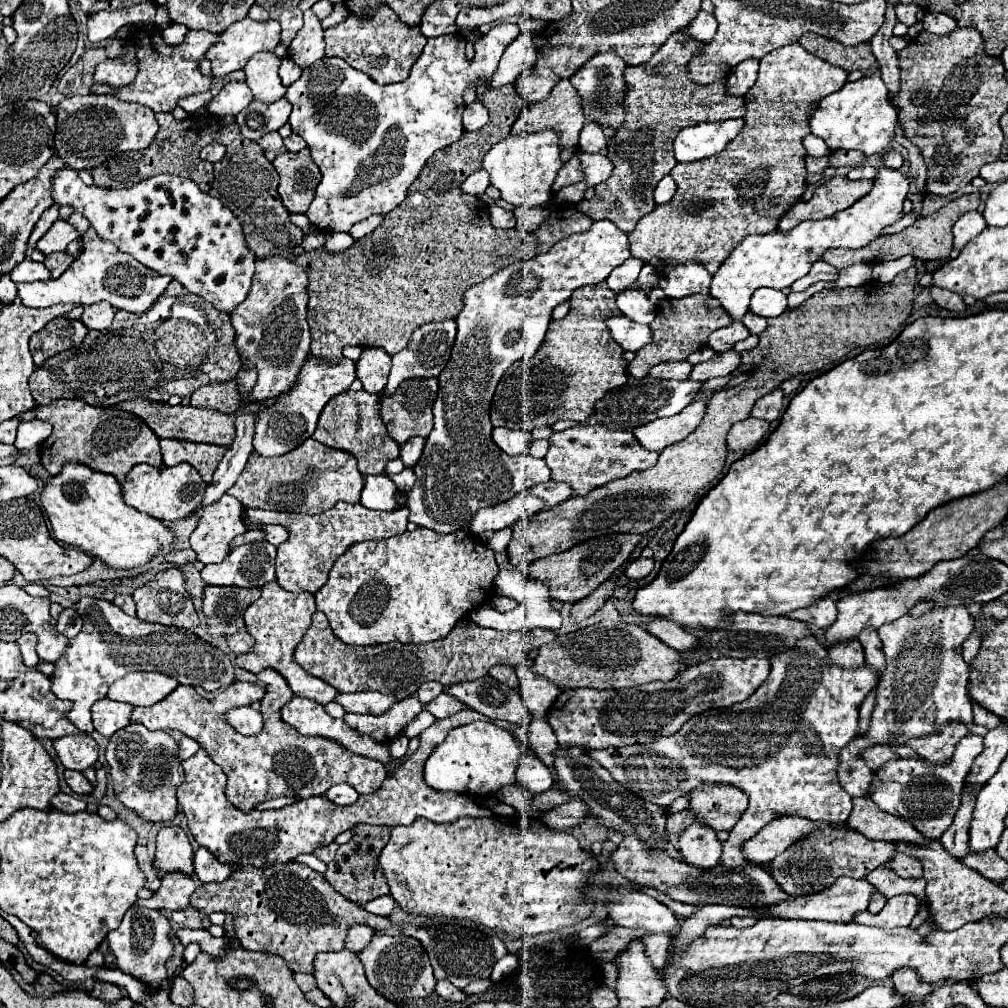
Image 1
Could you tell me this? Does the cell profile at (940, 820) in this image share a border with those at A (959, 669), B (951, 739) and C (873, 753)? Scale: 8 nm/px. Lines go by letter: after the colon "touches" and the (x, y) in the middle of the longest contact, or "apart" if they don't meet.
A: touches (870, 783)
B: touches (956, 744)
C: touches (886, 763)

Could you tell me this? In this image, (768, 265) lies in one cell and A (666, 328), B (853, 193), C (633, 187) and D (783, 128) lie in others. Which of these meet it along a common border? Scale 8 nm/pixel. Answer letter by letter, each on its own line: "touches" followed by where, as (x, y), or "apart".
A: touches (721, 306)
B: touches (854, 203)
C: apart
D: touches (738, 244)

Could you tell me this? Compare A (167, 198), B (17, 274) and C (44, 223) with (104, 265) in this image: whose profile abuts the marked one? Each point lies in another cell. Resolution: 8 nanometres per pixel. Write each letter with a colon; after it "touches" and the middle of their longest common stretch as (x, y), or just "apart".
A: touches (130, 254)
B: touches (33, 280)
C: apart

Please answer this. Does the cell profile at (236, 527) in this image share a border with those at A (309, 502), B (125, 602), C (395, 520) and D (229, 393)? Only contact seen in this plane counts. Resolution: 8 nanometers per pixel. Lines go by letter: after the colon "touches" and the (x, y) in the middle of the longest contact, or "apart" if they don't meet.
A: touches (236, 499)
B: apart
C: touches (242, 519)
D: apart

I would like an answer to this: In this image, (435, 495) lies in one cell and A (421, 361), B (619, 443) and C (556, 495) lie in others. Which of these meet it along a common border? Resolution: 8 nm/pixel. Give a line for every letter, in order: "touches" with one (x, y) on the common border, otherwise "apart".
A: touches (450, 349)
B: touches (548, 468)
C: touches (538, 483)

